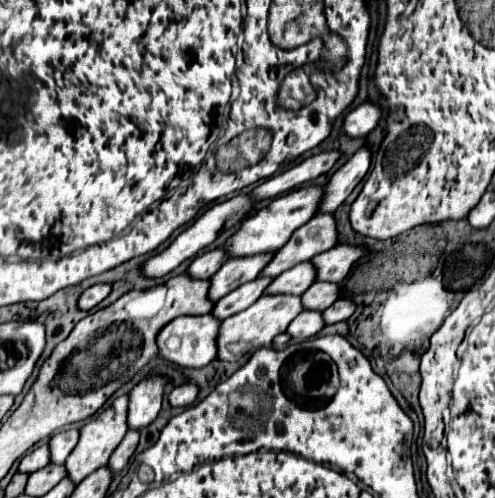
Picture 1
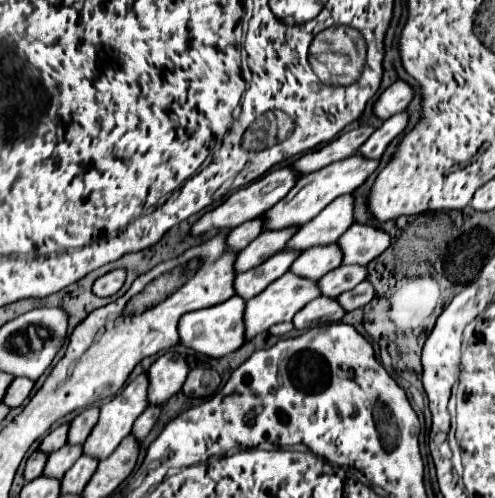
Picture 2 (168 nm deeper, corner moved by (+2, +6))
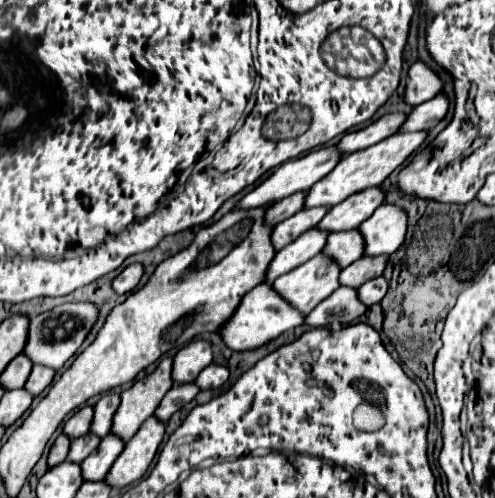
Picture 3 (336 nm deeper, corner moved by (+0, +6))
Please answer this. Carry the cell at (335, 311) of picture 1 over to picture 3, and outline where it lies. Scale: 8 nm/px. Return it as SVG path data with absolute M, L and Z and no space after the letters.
M383 276L373 278L373 280L369 280L367 284L363 284L363 286L359 288L359 298L361 298L367 306L373 306L373 304L377 304L377 302L383 300L383 296L387 294L387 288L389 288L389 284L387 284L387 280L385 280Z

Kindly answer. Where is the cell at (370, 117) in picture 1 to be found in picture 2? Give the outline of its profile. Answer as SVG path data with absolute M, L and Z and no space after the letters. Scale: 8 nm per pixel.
M393 82L389 88L385 88L381 92L381 96L375 100L373 104L373 114L379 118L379 120L387 120L391 118L393 114L399 114L407 108L409 100L413 98L413 90L409 84L405 82Z

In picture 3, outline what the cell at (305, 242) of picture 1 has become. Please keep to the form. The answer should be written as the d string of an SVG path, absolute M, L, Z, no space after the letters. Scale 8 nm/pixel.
M379 186L363 190L363 192L357 192L357 194L349 196L347 200L343 200L341 204L333 206L317 228L327 230L327 232L339 232L339 230L357 228L383 202L385 202L385 192Z

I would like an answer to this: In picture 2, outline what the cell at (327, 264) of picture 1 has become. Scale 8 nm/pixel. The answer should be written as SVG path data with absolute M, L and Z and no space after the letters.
M353 224L337 240L337 244L343 252L345 266L349 266L349 264L367 266L373 258L377 258L389 246L389 236L375 226Z

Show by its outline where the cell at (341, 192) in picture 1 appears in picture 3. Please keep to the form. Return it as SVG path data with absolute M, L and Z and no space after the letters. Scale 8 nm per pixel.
M437 94L435 98L415 106L415 110L409 114L407 122L401 126L401 132L431 130L445 118L447 112L449 112L449 98L445 94Z

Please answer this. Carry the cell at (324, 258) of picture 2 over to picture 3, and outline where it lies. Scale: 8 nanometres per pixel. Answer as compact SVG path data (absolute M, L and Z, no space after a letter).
M355 228L349 232L331 232L323 252L345 268L363 256L363 248L365 248L365 240L361 240L361 232L357 232Z

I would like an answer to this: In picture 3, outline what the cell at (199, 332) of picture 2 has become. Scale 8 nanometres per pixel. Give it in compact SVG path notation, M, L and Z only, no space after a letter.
M261 284L255 286L249 294L245 294L239 308L231 316L229 324L225 324L219 332L231 350L253 350L275 340L283 332L301 326L303 322L305 322L303 312L297 312L297 308L293 308L285 298L277 294L275 288L271 288L271 284Z

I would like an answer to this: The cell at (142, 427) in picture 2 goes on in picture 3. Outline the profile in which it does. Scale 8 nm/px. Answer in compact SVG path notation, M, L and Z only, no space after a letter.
M189 382L189 384L175 384L163 398L163 404L155 410L155 416L159 420L169 420L183 404L191 402L201 390L197 390L197 384L195 382Z

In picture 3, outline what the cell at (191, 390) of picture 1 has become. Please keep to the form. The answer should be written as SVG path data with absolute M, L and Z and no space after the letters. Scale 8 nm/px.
M211 364L207 366L199 378L195 380L195 384L201 388L201 390L217 390L221 388L229 378L229 370L225 366L217 366L217 364Z

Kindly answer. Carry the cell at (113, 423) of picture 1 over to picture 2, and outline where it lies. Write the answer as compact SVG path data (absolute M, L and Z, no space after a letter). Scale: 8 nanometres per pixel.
M147 374L137 376L135 380L131 380L123 392L119 396L113 396L111 400L101 404L101 412L99 412L99 420L95 424L95 428L91 430L91 436L85 440L83 444L83 454L85 456L95 456L95 460L105 460L119 444L125 436L129 436L131 426L135 422L135 418L147 408Z

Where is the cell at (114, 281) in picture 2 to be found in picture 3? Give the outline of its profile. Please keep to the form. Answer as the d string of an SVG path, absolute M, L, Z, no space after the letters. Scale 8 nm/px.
M131 264L127 266L113 282L113 288L119 292L119 294L129 294L137 288L139 280L143 278L143 264Z

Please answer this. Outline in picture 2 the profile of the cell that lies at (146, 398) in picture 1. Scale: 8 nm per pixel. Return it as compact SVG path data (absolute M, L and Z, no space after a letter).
M167 352L167 354L159 356L147 370L147 376L149 376L147 402L151 406L165 404L173 394L177 394L181 390L187 372L189 372L189 368L181 354Z

